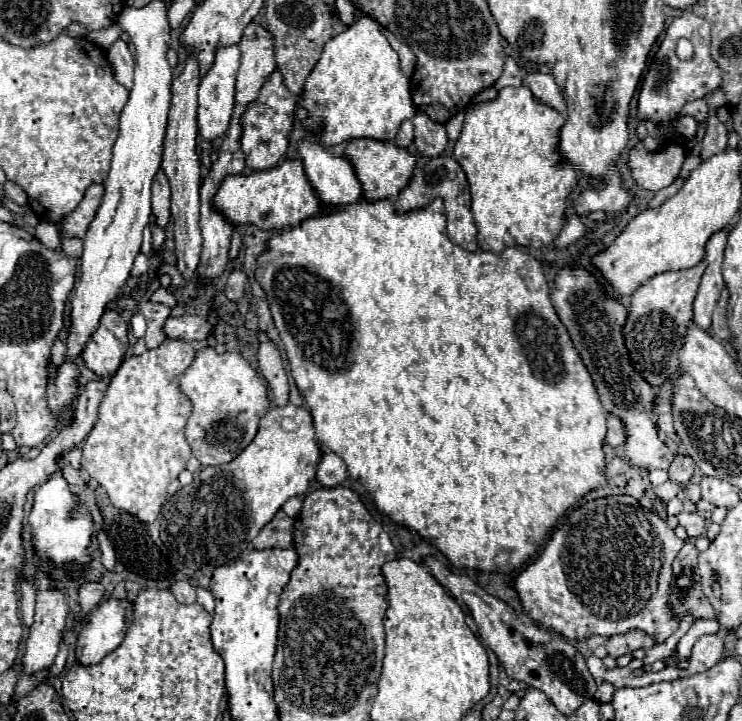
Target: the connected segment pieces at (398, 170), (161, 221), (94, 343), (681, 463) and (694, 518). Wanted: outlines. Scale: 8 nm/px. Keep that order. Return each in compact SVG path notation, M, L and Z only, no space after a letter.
M369 138L349 140L343 156L351 162L355 176L363 188L363 198L367 202L377 202L385 198L395 200L397 194L403 190L403 186L407 186L415 166L415 156L411 156L405 148L399 148L393 142L379 142Z
M159 170L153 180L153 214L157 216L159 228L165 228L169 222L169 202L171 202L169 182L163 170Z
M105 308L99 328L91 334L91 340L83 348L83 362L89 370L93 370L99 378L107 378L115 374L117 366L123 362L127 342L127 322L115 310Z
M677 454L669 466L669 478L677 484L687 484L693 476L693 470L695 470L695 462L685 454Z
M681 512L681 514L677 514L677 518L679 518L679 524L687 530L689 538L697 538L697 536L705 534L705 520L697 512L691 512L691 514Z

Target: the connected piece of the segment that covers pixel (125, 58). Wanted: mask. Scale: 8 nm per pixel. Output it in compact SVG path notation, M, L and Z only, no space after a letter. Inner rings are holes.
M123 40L113 42L113 46L109 48L109 54L107 54L107 60L109 60L111 68L113 68L115 80L119 84L123 84L125 88L131 88L133 86L135 60L133 60L133 54L129 52L129 46Z

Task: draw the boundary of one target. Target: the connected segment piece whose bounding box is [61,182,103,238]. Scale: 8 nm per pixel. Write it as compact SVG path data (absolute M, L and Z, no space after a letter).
M93 182L87 188L85 198L79 202L79 206L69 216L65 216L65 220L61 222L63 234L67 234L67 236L79 236L79 238L85 236L87 226L93 220L97 208L101 204L101 198L103 198L103 184L101 182Z

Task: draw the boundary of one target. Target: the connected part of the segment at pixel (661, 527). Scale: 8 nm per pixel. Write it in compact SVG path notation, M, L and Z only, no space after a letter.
M631 496L591 500L573 510L567 522L555 530L543 554L515 578L515 590L519 592L525 612L535 622L553 628L567 640L587 640L593 634L615 636L639 628L655 636L657 642L665 642L679 626L679 620L667 606L667 590L671 582L671 562L683 544L673 528L655 512L639 506Z

